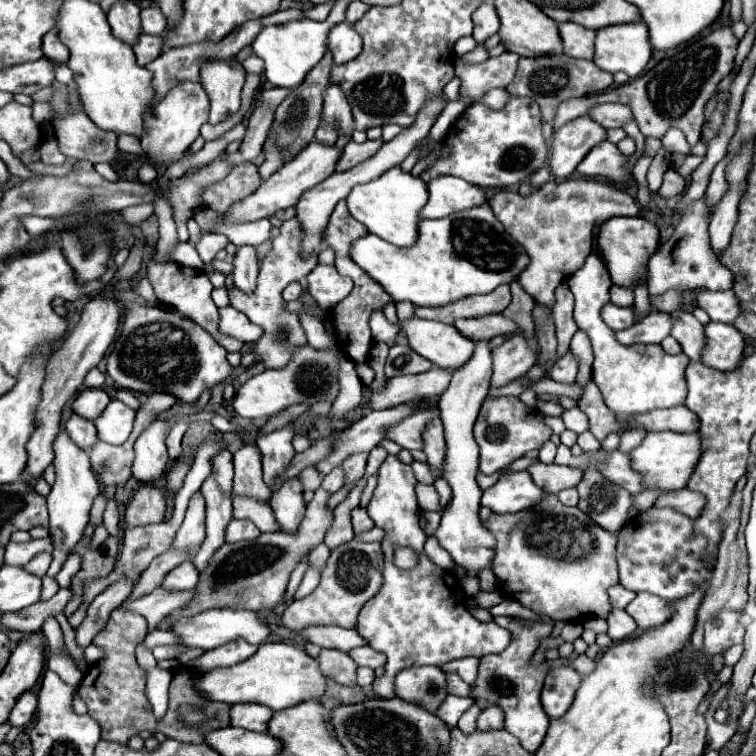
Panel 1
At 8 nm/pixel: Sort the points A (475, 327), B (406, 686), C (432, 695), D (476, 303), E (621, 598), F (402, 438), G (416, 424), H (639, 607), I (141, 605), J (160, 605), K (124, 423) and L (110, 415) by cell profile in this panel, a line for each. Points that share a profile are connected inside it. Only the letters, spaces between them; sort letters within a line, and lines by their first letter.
A
B C
D
E
F G
H
I J
K L

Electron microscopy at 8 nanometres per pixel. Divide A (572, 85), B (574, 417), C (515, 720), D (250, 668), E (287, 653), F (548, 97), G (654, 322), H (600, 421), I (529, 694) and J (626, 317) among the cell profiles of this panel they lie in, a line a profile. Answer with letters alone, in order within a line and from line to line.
A F
B
C I
D E
G
H
J

